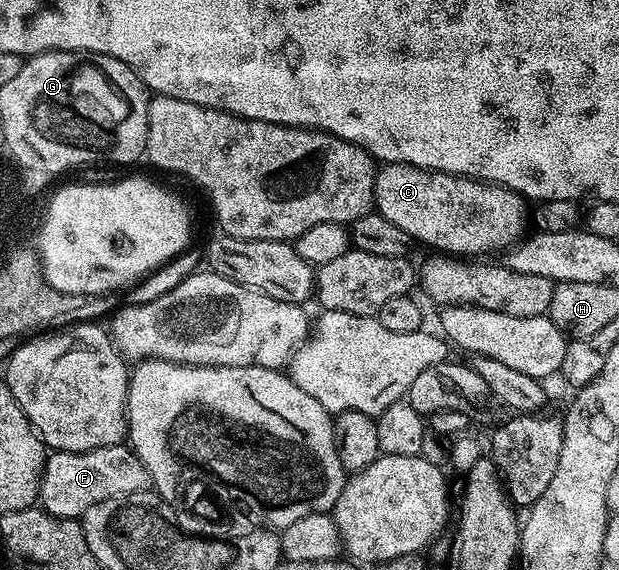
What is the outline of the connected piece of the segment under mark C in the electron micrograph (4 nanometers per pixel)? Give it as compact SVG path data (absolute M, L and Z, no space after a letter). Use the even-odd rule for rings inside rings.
M393 162L384 165L375 175L374 209L385 220L397 224L397 228L409 232L416 243L424 242L432 246L432 251L447 256L487 256L494 250L506 251L514 247L524 237L527 222L529 226L529 206L523 195L508 186L498 186L495 182L480 182L478 178L440 174L420 166L410 166Z

